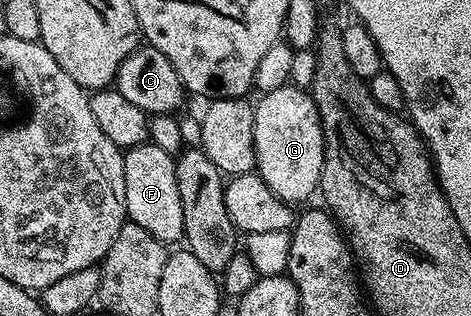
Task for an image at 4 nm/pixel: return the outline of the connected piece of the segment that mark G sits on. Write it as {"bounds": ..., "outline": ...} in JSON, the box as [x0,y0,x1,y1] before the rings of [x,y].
{"bounds":[252,84,324,204],"outline":[[[287,84],[259,98],[254,106],[252,124],[256,173],[266,181],[268,188],[272,188],[276,197],[297,204],[319,189],[324,164],[324,136],[313,95]]]}

